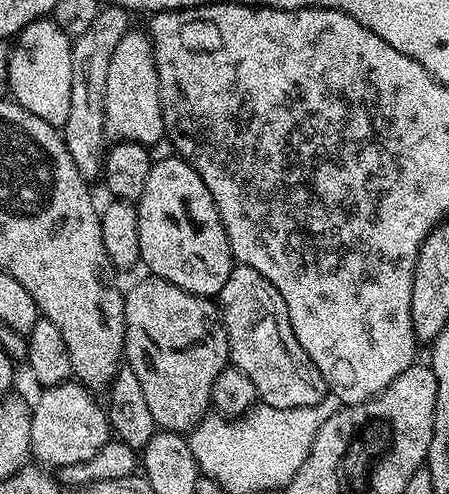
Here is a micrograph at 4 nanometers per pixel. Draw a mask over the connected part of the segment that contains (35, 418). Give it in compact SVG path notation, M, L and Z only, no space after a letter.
M78 382L57 384L53 388L43 388L39 401L34 402L31 409L32 440L30 455L40 465L58 469L63 466L73 466L75 463L89 462L91 458L109 441L112 435L104 405L98 404L96 397L87 387Z

